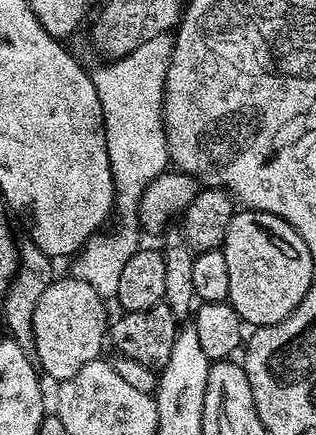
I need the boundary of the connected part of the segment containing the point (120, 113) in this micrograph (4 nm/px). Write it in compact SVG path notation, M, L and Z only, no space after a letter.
M170 35L149 38L133 54L122 56L120 60L104 63L100 72L91 72L91 81L97 90L97 98L101 98L101 114L105 126L105 142L109 154L109 166L113 172L115 183L115 206L114 216L109 227L102 234L96 234L75 253L70 261L70 275L75 276L81 282L89 282L93 290L104 298L114 298L117 294L117 281L121 279L121 270L133 258L133 254L141 247L141 229L139 225L139 203L148 183L168 171L169 157L167 155L167 139L165 138L165 126L163 125L163 87L167 77L167 67L171 61Z

